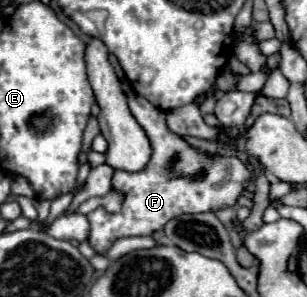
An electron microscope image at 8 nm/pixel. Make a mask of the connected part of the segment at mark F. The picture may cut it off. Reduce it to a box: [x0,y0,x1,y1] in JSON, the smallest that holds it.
[88,91,252,255]

